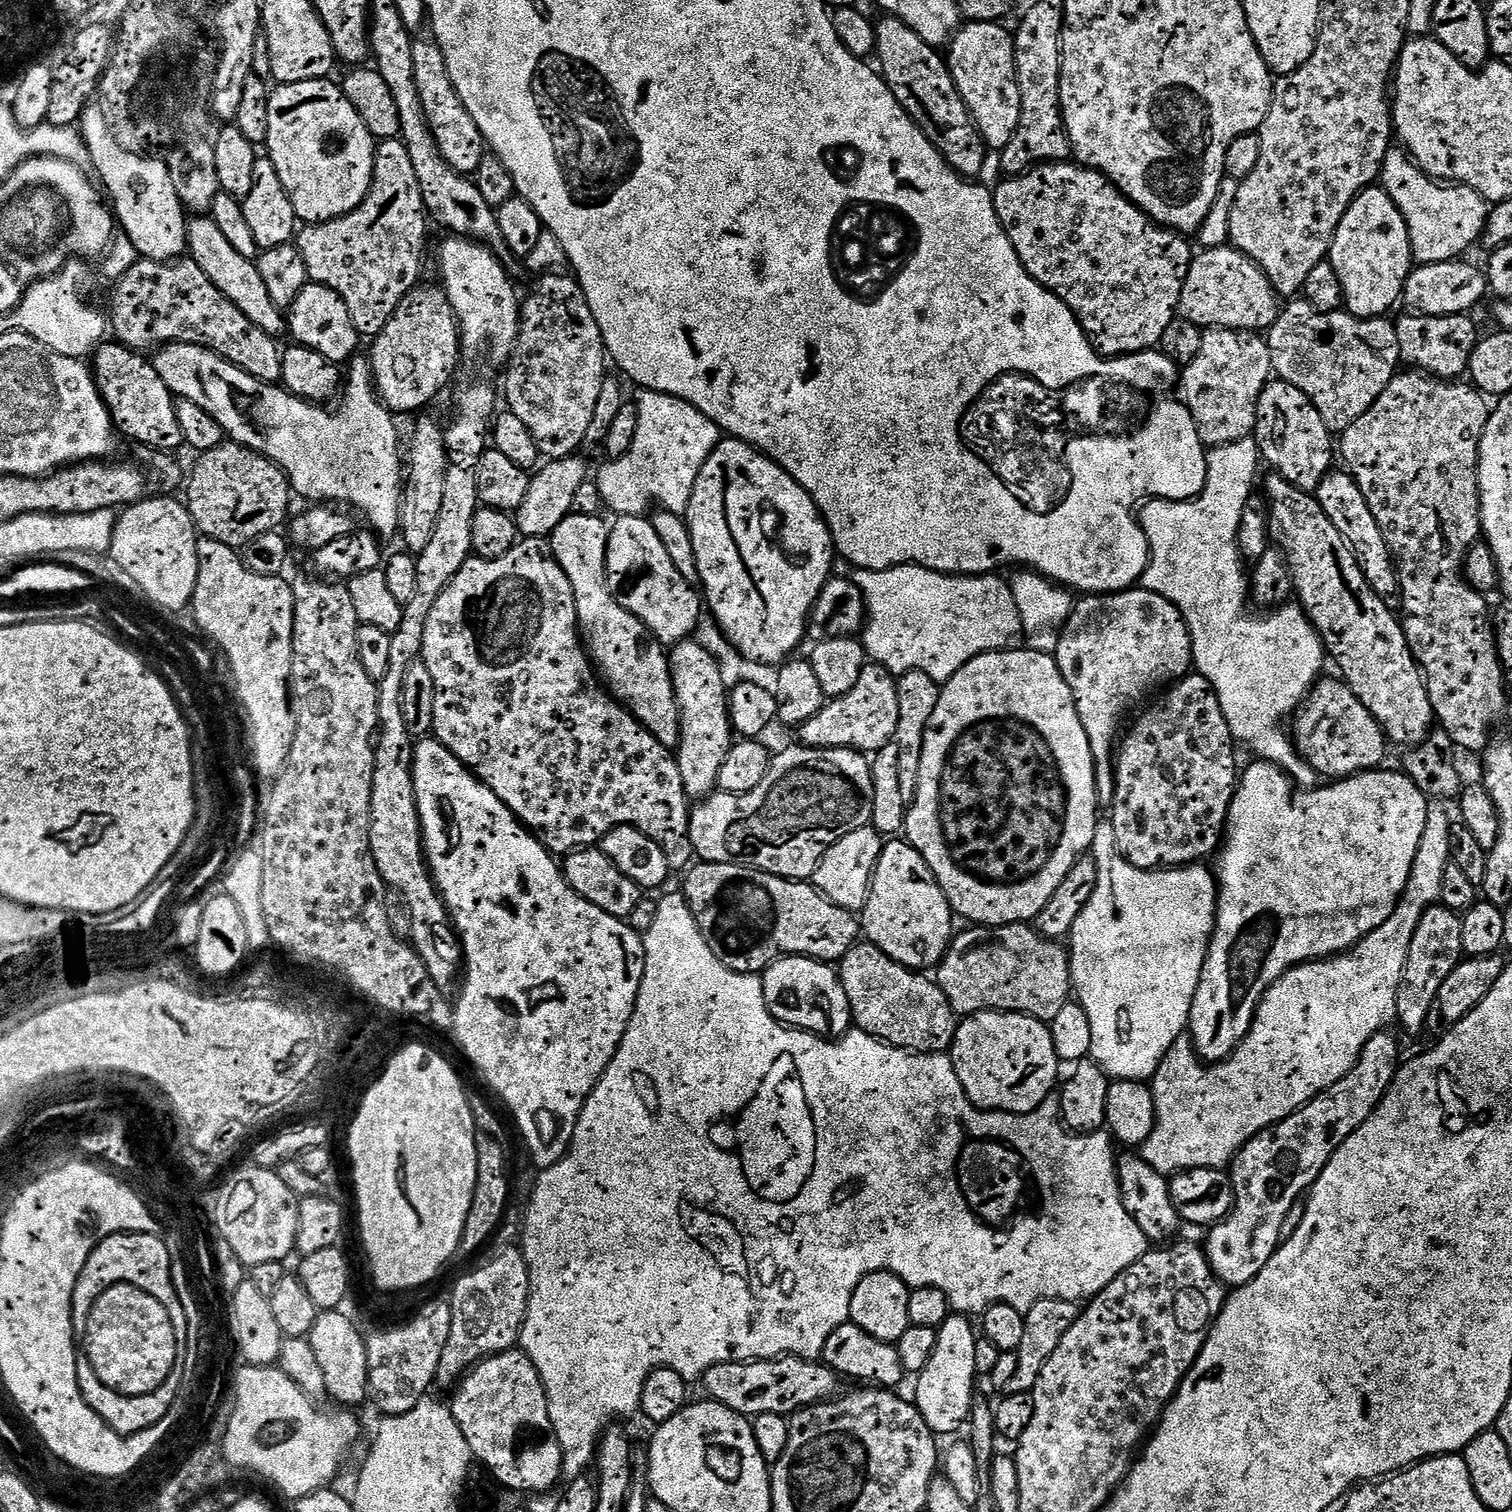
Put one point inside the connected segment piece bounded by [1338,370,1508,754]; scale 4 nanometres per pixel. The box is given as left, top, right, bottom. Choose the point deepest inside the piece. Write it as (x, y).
(1415, 454)

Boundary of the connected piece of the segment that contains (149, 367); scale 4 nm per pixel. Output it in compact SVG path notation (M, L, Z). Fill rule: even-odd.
M104 342L96 348L94 352L94 375L96 385L100 391L100 397L104 400L104 405L108 407L112 414L113 425L121 437L129 436L132 440L137 440L143 447L148 450L158 452L175 453L176 447L184 444L184 435L182 426L178 426L178 414L176 413L176 400L172 391L162 382L159 367L147 360L147 355L141 354L137 349L127 348L126 345L119 342Z

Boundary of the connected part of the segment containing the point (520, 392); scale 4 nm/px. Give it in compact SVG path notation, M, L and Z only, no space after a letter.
M544 274L537 280L540 281L532 297L523 301L520 310L520 334L515 353L506 368L508 373L504 376L502 396L508 399L507 411L515 414L526 430L530 430L541 457L560 460L563 456L573 455L576 447L588 439L590 422L594 422L594 406L598 403L598 393L606 375L606 349L602 330L598 330L598 322L594 322L590 302L586 302L586 294L575 275Z

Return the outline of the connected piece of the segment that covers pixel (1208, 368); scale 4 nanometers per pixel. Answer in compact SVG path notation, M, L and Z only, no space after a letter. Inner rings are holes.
M1213 328L1205 331L1198 358L1187 364L1183 372L1179 395L1182 397L1182 403L1190 410L1194 418L1194 426L1198 430L1198 438L1205 446L1213 449L1230 442L1247 440L1253 435L1258 398L1273 375L1268 341L1263 335L1256 332L1235 332L1229 328Z

